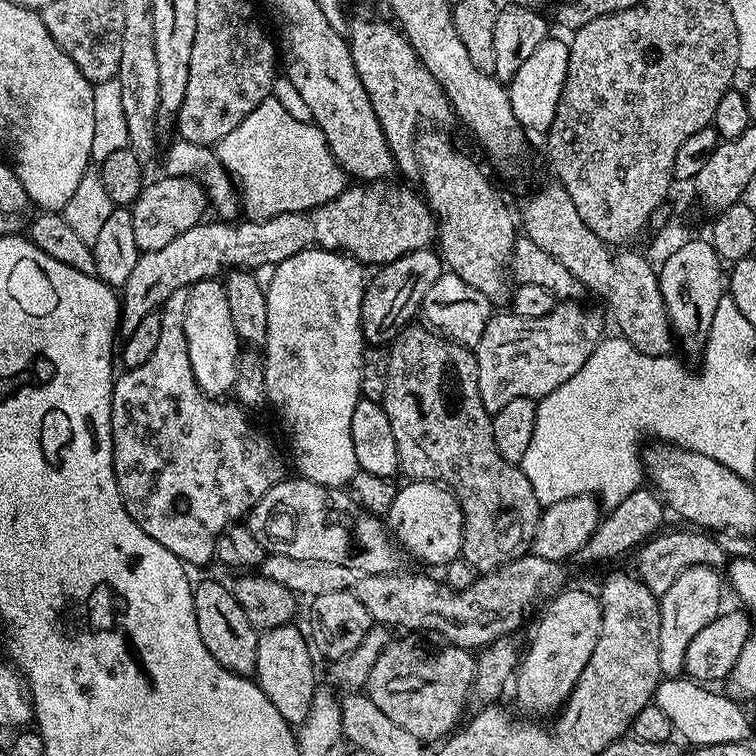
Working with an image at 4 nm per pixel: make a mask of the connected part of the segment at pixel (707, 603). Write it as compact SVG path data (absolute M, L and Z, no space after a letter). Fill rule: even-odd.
M699 564L693 568L686 569L682 574L678 574L678 578L674 578L674 586L670 586L670 590L666 590L666 594L659 597L660 602L660 633L658 634L658 666L661 673L665 677L679 677L684 672L684 663L686 662L686 650L690 647L690 642L698 635L698 630L703 630L709 624L714 622L714 618L719 616L722 611L722 605L720 605L720 576L721 573L714 568L707 568Z

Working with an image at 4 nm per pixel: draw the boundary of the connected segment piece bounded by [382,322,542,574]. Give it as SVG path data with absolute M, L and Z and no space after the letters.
M413 322L396 335L387 353L389 370L382 407L394 434L395 450L400 459L399 471L405 472L409 481L435 480L456 493L456 503L464 515L464 541L459 551L463 560L476 568L477 573L493 572L506 562L525 555L533 547L542 505L523 467L506 462L506 458L498 454L498 446L494 446L492 416L478 390L475 351L441 336L423 323Z

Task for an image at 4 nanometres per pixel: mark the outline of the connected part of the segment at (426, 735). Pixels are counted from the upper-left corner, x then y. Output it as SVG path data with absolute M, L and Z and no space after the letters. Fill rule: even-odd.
M393 639L378 654L366 685L367 696L386 718L425 742L443 741L461 723L460 711L468 696L470 700L472 683L476 680L476 656L466 648L443 647L437 652L427 652L408 640Z

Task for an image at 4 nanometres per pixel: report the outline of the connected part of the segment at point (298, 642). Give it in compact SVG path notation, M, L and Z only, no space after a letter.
M291 622L259 633L254 679L266 694L266 698L274 702L274 710L278 710L278 714L282 714L288 724L298 726L306 718L318 681L316 668L312 665L314 652L310 647L309 637L307 640L295 626L296 624Z

